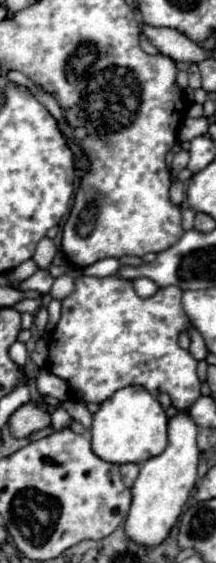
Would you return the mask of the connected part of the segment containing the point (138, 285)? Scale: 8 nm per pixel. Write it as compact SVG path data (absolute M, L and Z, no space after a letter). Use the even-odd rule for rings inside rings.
M137 278L137 280L133 280L133 286L135 286L135 292L141 296L141 298L149 298L149 296L153 296L155 292L157 292L157 284L153 282L153 280L149 280L149 278Z

